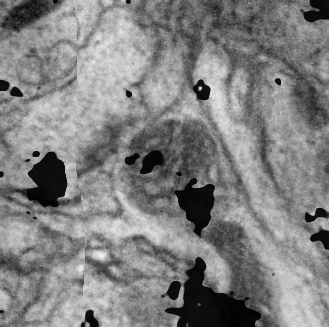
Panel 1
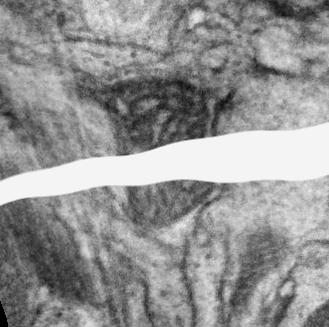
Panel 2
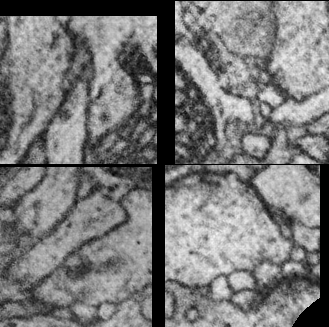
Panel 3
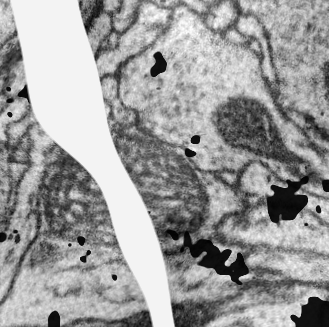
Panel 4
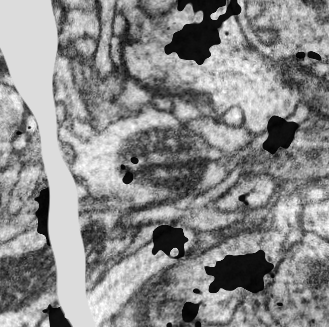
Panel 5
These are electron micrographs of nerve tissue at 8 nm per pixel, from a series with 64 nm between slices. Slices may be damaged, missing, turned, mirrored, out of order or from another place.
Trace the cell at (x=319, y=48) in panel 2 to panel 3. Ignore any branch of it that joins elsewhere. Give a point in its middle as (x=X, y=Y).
(x=292, y=191)

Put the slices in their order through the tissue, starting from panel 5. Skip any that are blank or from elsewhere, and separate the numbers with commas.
5, 1, 3, 2, 4

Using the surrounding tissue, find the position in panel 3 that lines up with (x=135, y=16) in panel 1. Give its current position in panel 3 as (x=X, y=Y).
(x=89, y=281)

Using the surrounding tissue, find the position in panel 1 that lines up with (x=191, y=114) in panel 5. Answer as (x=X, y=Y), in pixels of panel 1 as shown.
(x=125, y=136)

